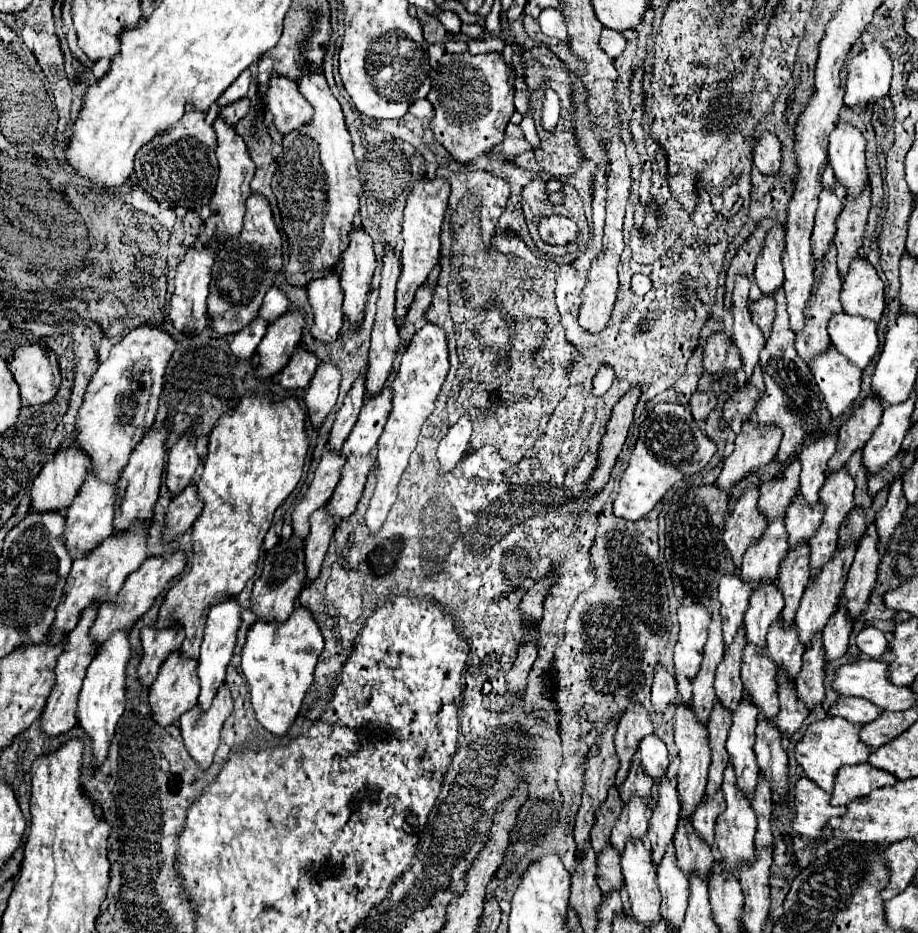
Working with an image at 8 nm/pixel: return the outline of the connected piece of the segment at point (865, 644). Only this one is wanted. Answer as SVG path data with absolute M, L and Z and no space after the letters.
M873 626L863 628L863 630L857 634L855 642L857 642L857 648L859 648L865 656L869 656L869 658L873 658L873 660L879 660L881 654L887 650L887 638L885 638L885 634L883 634L881 630L873 628Z

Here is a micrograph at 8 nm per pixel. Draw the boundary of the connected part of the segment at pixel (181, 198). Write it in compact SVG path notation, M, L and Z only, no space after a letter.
M193 106L185 108L185 116L165 130L165 134L157 134L149 144L145 144L135 156L135 176L139 166L155 166L155 176L145 180L155 186L155 200L169 202L173 206L183 206L187 210L203 208L213 194L217 182L217 136L213 126L205 122L205 114L193 110Z

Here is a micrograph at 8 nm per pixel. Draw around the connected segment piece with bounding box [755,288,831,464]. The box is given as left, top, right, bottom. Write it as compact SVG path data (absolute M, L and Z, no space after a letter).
M779 288L773 296L775 296L775 302L777 302L773 332L771 332L769 340L765 342L761 354L759 354L761 368L763 368L765 392L757 400L755 416L757 416L757 422L763 424L763 426L771 424L771 422L781 426L783 440L781 440L781 446L779 446L779 452L777 452L777 460L781 464L785 464L793 458L797 444L803 444L805 438L809 438L809 434L813 434L821 426L827 426L827 422L831 420L831 414L825 406L825 400L821 398L821 392L817 390L817 386L813 386L813 378L809 378L807 364L795 352L795 334L789 328L783 288Z

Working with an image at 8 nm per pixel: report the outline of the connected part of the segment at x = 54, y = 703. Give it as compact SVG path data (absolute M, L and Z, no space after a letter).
M97 604L89 606L83 614L81 614L81 620L79 624L75 626L75 630L67 636L67 644L65 644L65 650L63 654L57 658L57 666L55 666L55 686L47 698L47 704L43 708L43 714L41 714L41 730L47 734L47 736L61 736L61 734L67 734L75 724L77 724L77 718L75 718L75 706L77 706L77 698L79 698L79 692L81 692L81 684L83 684L83 678L85 678L85 670L89 666L89 662L93 660L93 654L95 654L95 644L93 640L89 638L89 628L93 626L95 622L95 616L97 616Z

